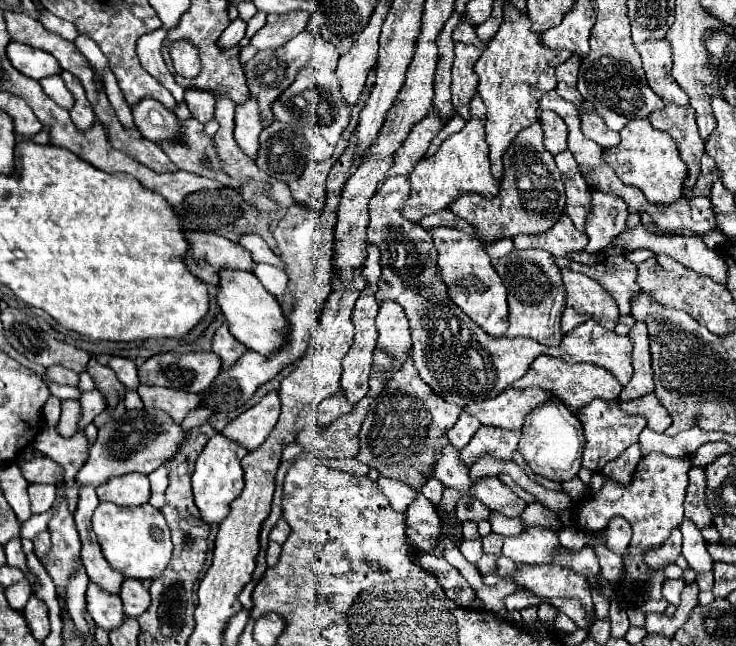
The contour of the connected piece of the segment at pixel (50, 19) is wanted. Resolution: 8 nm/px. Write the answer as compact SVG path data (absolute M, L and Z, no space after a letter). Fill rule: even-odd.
M41 10L41 18L39 18L39 20L43 22L43 26L45 26L49 32L59 34L59 36L65 38L65 40L75 40L75 38L79 36L79 32L75 32L77 28L75 28L71 22L63 20L63 18L57 18L57 16L53 16L53 14L47 12L47 10Z

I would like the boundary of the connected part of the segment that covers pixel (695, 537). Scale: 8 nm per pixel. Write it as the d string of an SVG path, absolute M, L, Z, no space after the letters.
M683 518L681 526L679 526L681 534L683 534L683 556L687 560L687 564L695 570L695 572L705 572L713 568L713 560L705 548L705 540L699 532L699 528L689 520Z

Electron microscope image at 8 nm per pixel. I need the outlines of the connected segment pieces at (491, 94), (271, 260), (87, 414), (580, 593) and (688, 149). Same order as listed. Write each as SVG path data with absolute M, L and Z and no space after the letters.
M505 6L505 20L499 32L487 42L485 52L475 64L475 72L479 76L477 92L487 106L485 130L491 150L491 176L495 176L497 182L503 178L503 154L523 128L529 128L533 122L537 122L541 96L557 86L555 68L571 56L573 54L565 50L551 52L549 48L543 48L541 34L531 32L529 18L521 16L515 6Z
M243 236L239 240L239 244L243 244L243 248L247 248L251 254L253 254L253 260L257 262L265 262L265 264L271 264L271 266L277 266L281 270L285 270L285 264L283 260L267 246L267 242L261 238L261 236Z
M91 390L91 392L83 392L81 398L79 398L79 404L81 404L81 418L79 418L79 430L83 430L89 422L93 422L93 418L97 414L103 412L105 408L105 402L103 402L103 394L99 394L97 390Z
M515 564L515 566L517 566L515 574L507 576L505 580L511 580L513 584L521 584L525 588L527 582L535 582L535 590L543 598L553 598L553 596L577 598L583 600L583 607L588 613L594 611L589 584L577 572L563 568L559 564L545 564L545 566Z
M667 104L659 112L651 112L649 122L653 128L667 132L683 158L683 162L689 168L689 178L685 182L685 188L689 190L701 172L701 156L705 152L705 144L699 138L697 122L695 122L695 110L691 106L679 108L677 104Z

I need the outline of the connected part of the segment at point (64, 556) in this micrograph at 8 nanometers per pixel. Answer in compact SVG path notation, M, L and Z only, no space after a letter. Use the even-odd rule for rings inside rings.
M59 504L59 512L51 516L49 532L51 532L51 544L53 544L51 556L47 556L47 560L41 560L41 564L45 564L47 574L55 580L57 588L61 590L61 596L65 598L69 576L77 568L77 558L81 552L79 532L75 528L73 516L67 510L67 504Z

